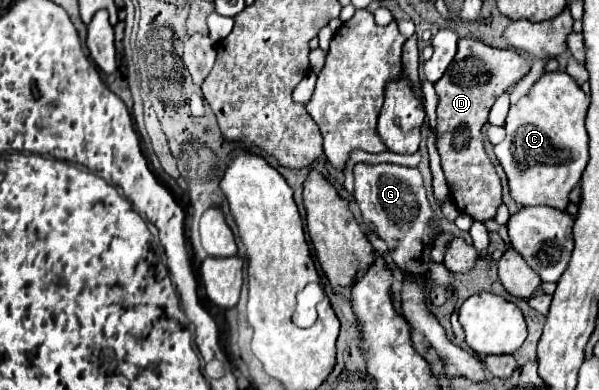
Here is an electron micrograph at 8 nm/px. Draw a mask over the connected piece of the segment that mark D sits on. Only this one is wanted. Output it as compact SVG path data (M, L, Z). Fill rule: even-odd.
M465 37L459 41L459 51L453 63L435 83L439 97L437 149L441 155L441 167L449 185L451 201L461 213L477 221L495 217L495 211L501 205L501 181L489 155L485 153L483 125L487 123L489 111L497 99L497 91L509 89L515 81L527 75L529 69L531 63L521 59L515 51L495 49Z

